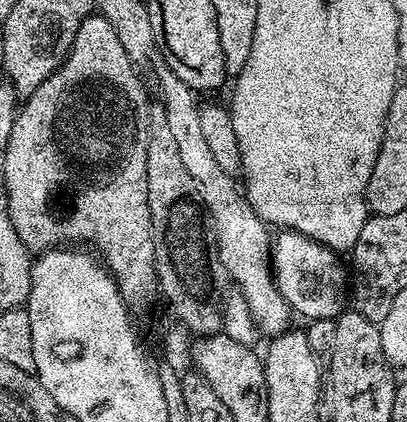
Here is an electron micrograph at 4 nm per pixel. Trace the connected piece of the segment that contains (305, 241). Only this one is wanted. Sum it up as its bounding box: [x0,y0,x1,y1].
[270,230,350,321]

